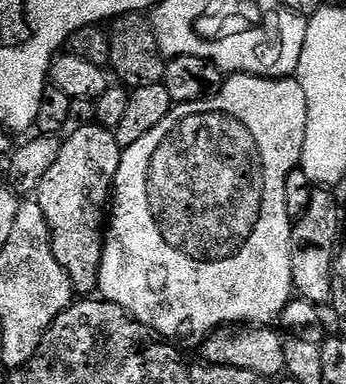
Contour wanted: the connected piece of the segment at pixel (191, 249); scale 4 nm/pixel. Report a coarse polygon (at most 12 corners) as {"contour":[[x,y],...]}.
{"contour":[[294,76],[122,150],[98,292],[171,343],[293,300]]}

